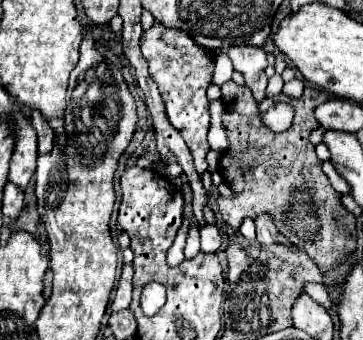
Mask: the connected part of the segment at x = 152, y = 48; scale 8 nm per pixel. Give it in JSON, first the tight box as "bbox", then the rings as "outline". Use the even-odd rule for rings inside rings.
{"bbox":[140,23,214,175],"outline":[[[154,23],[150,29],[142,31],[140,49],[150,65],[150,77],[160,89],[166,117],[174,129],[180,131],[182,139],[186,141],[188,149],[192,151],[196,171],[202,175],[208,169],[206,153],[210,151],[206,133],[210,127],[210,113],[208,113],[208,97],[206,89],[212,81],[214,73],[214,53],[196,45],[196,41],[186,35],[184,31],[168,29],[160,23]]]}

